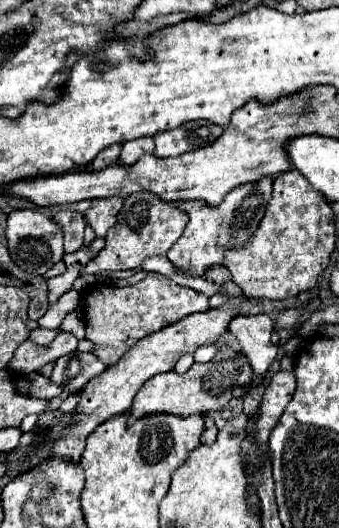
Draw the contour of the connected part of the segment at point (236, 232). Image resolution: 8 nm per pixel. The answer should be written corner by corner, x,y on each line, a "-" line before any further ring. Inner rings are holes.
265,177
257,183
247,183
241,187
235,187
231,193
225,195
225,201
219,207
209,207
203,201
183,201
179,207
189,215
189,223
183,231
183,235
177,239
173,249
169,249
167,259
179,271
187,275
201,275
207,273
209,267
223,265
225,263
225,251
237,249
245,245
253,237
253,233
259,229
259,223
263,219
265,207
271,197
271,179

